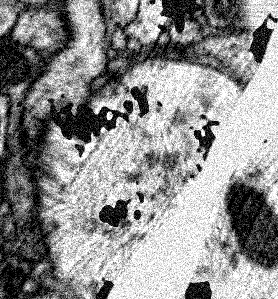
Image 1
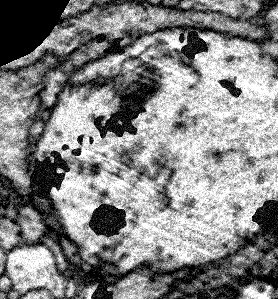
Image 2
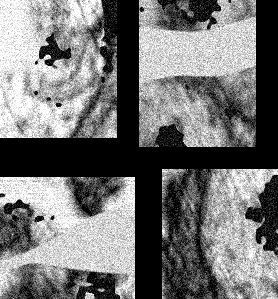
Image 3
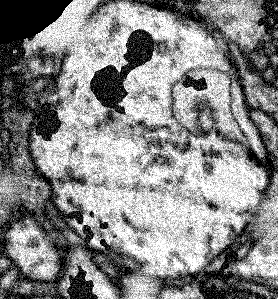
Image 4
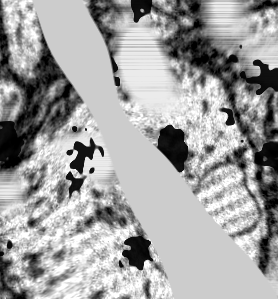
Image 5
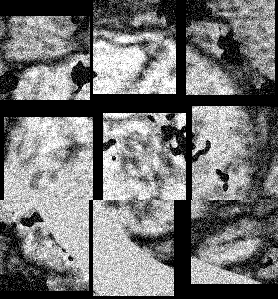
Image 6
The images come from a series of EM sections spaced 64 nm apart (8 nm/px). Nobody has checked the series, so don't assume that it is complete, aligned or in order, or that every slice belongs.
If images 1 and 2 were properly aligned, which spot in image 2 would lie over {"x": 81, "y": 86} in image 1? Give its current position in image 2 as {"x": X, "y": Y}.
{"x": 119, "y": 287}

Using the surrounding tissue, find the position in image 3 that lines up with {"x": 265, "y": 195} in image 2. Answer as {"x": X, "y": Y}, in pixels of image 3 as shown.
{"x": 229, "y": 281}

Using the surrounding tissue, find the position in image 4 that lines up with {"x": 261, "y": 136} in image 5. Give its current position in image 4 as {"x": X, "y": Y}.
{"x": 277, "y": 170}

